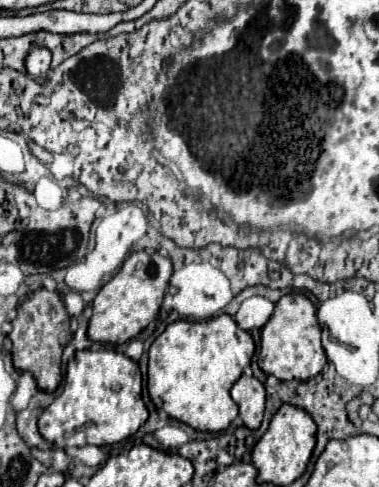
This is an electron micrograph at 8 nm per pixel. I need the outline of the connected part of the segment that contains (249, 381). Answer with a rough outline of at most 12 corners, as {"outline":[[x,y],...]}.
{"outline":[[241,376],[231,388],[239,416],[257,430],[265,410],[265,386]]}

